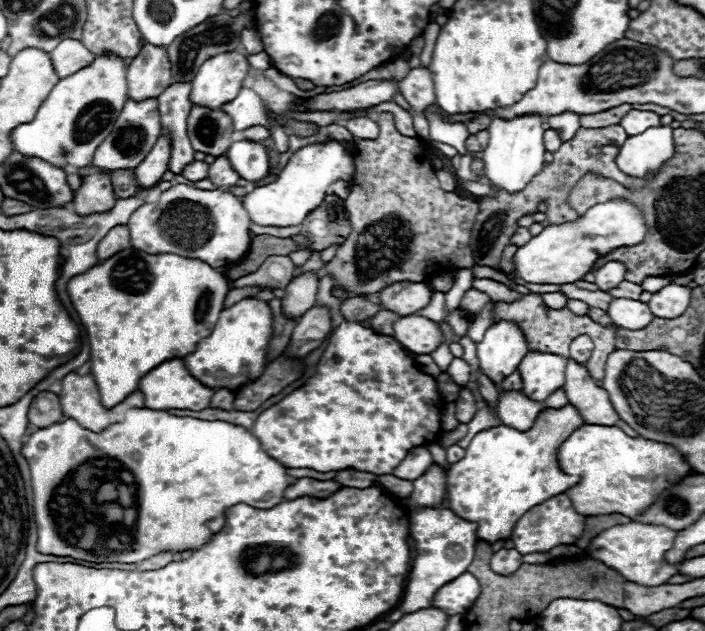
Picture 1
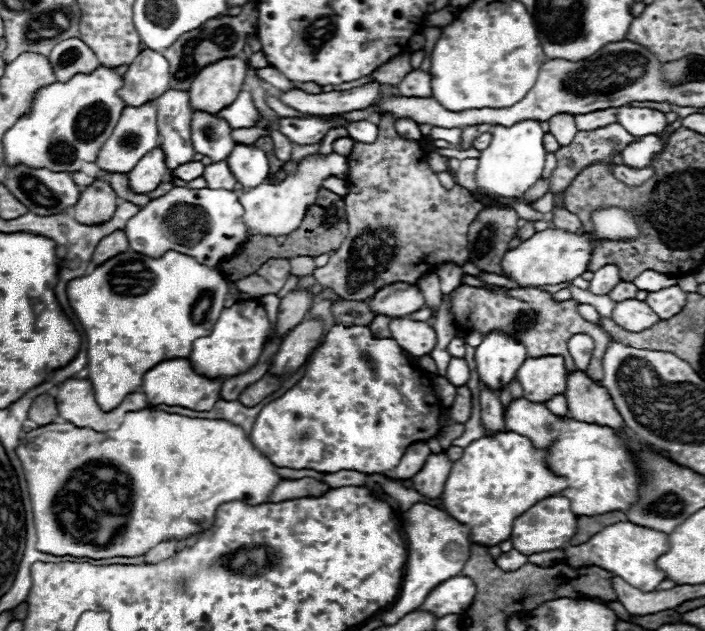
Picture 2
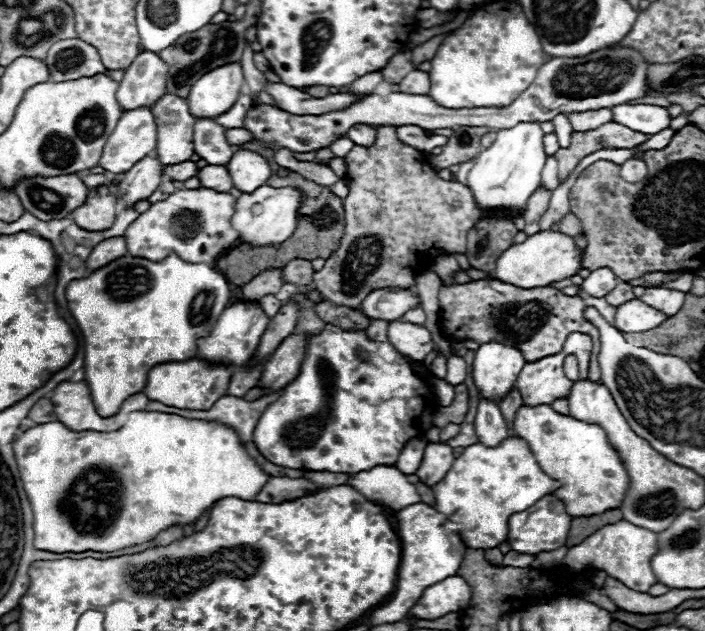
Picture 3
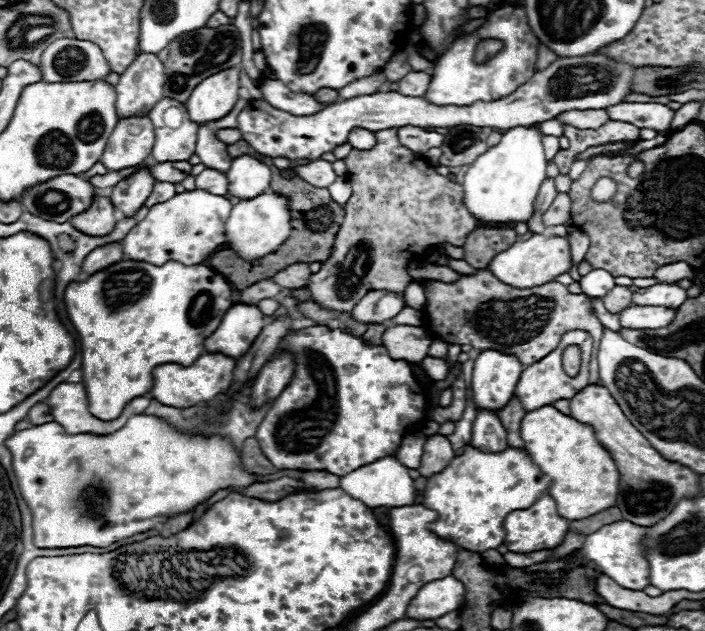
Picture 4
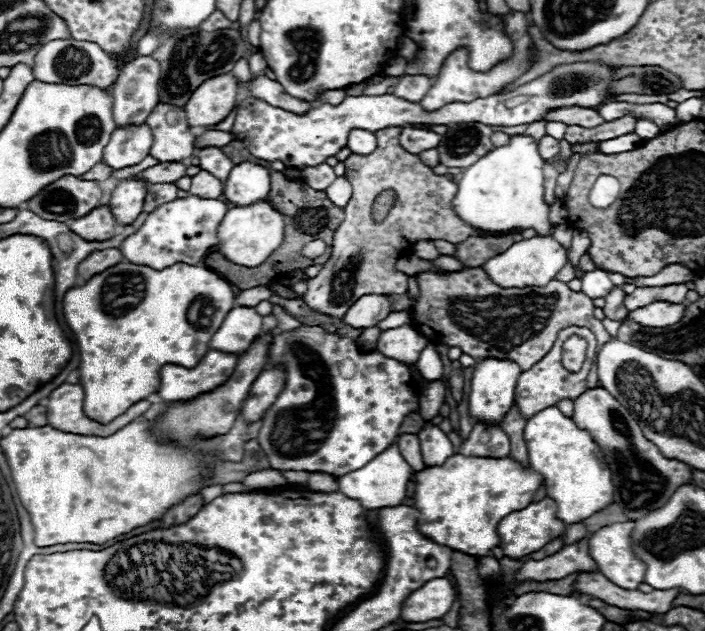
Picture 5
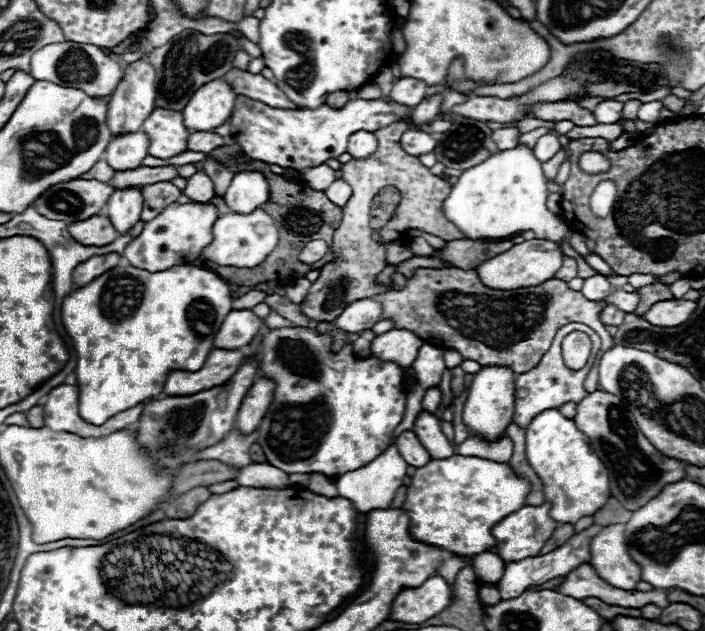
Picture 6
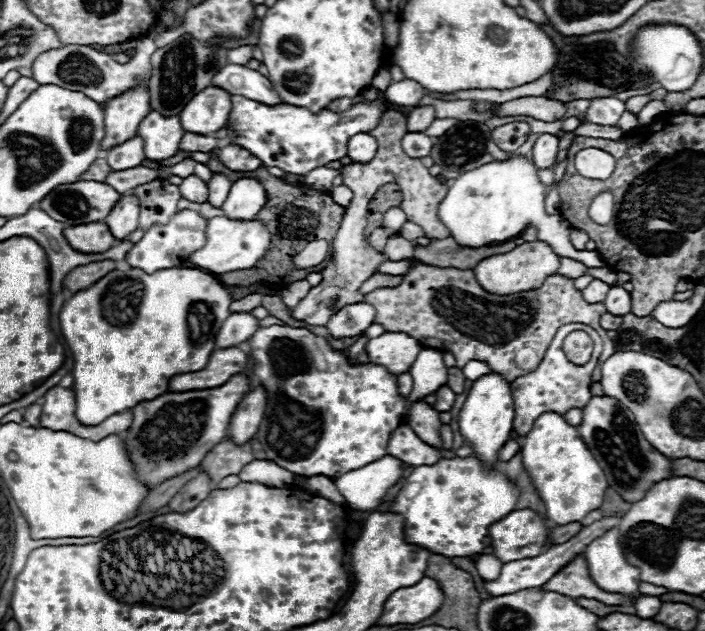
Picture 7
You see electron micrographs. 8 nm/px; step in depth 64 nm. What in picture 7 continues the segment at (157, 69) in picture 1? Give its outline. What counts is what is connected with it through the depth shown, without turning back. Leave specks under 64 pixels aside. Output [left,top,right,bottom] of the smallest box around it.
[102,84,150,150]

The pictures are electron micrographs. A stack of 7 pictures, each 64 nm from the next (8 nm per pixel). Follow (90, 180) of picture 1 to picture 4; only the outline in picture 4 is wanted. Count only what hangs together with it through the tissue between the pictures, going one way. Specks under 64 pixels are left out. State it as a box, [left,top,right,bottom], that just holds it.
[70,194,116,236]

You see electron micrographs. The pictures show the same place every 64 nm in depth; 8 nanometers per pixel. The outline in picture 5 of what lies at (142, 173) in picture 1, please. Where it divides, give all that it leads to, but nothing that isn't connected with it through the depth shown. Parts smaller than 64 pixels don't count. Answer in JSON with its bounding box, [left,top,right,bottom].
[108,178,148,224]

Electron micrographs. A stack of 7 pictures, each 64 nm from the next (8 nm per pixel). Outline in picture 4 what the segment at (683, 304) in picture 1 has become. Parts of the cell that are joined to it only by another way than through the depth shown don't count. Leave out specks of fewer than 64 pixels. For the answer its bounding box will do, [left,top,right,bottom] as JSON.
[632,284,688,310]

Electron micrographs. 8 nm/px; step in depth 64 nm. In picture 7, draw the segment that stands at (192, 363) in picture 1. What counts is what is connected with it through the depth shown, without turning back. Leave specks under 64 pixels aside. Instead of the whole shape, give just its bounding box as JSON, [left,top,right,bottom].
[216,312,260,348]

